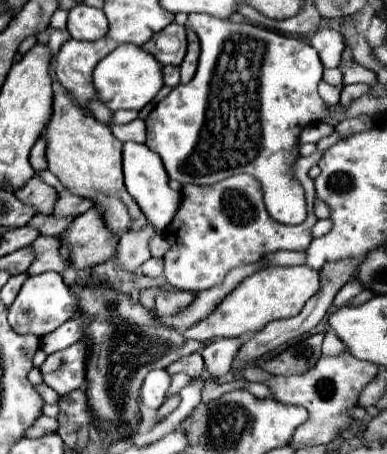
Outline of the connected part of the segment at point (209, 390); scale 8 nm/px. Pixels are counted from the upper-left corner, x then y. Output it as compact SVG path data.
M239 378L239 380L229 382L229 384L207 382L205 388L203 388L203 394L201 394L201 404L209 404L211 400L217 400L217 398L221 398L223 394L233 392L233 390L245 390L245 384L249 384L245 378Z

